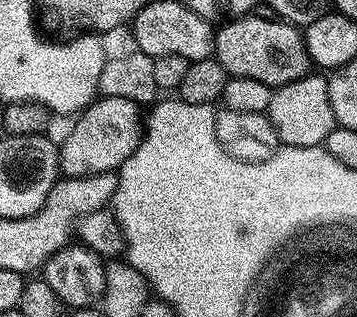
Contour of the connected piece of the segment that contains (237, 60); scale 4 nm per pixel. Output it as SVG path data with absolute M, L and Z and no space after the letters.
M276 16L253 17L234 17L224 23L226 26L222 30L220 27L216 31L213 40L215 57L230 76L251 76L251 80L263 80L263 84L276 88L291 84L310 73L305 35L298 27Z

